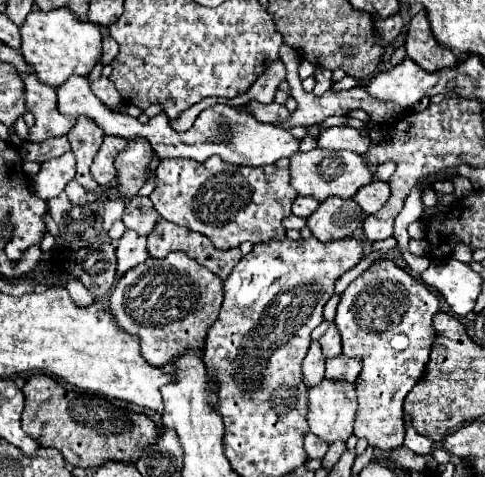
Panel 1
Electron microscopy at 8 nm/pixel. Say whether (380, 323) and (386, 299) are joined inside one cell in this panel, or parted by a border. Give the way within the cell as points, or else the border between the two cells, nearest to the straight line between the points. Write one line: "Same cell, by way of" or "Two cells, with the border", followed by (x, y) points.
Same cell, by way of (387, 312)

